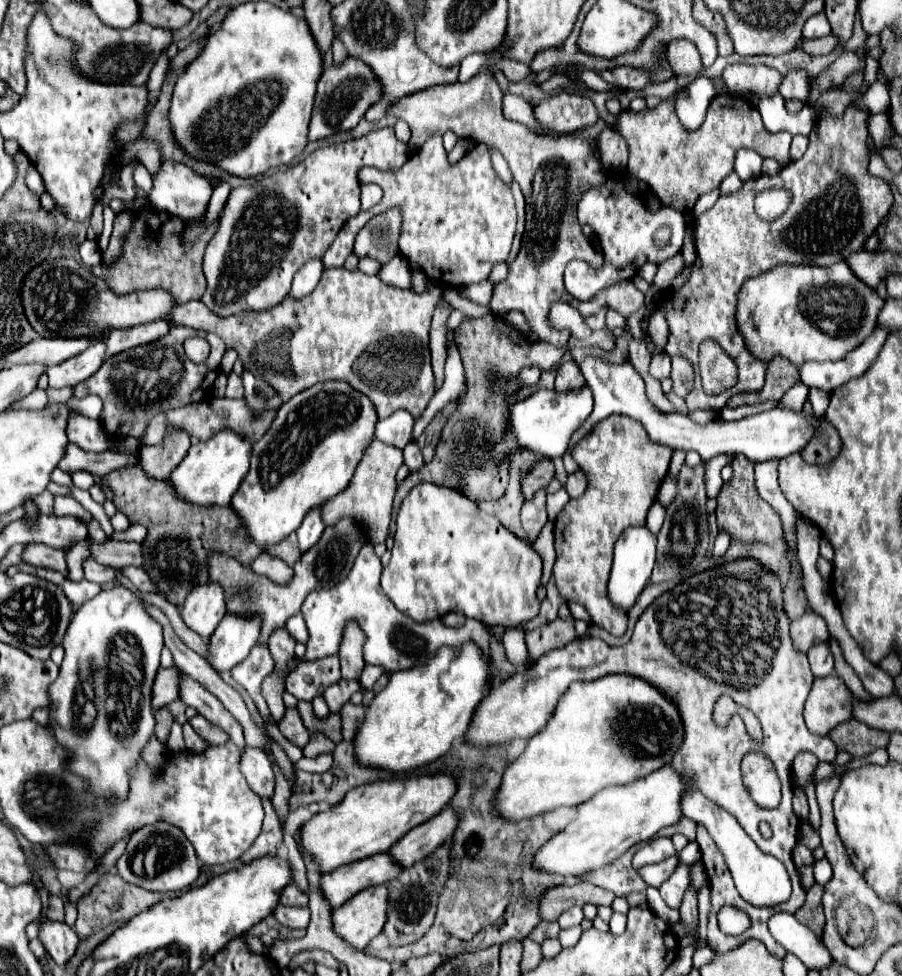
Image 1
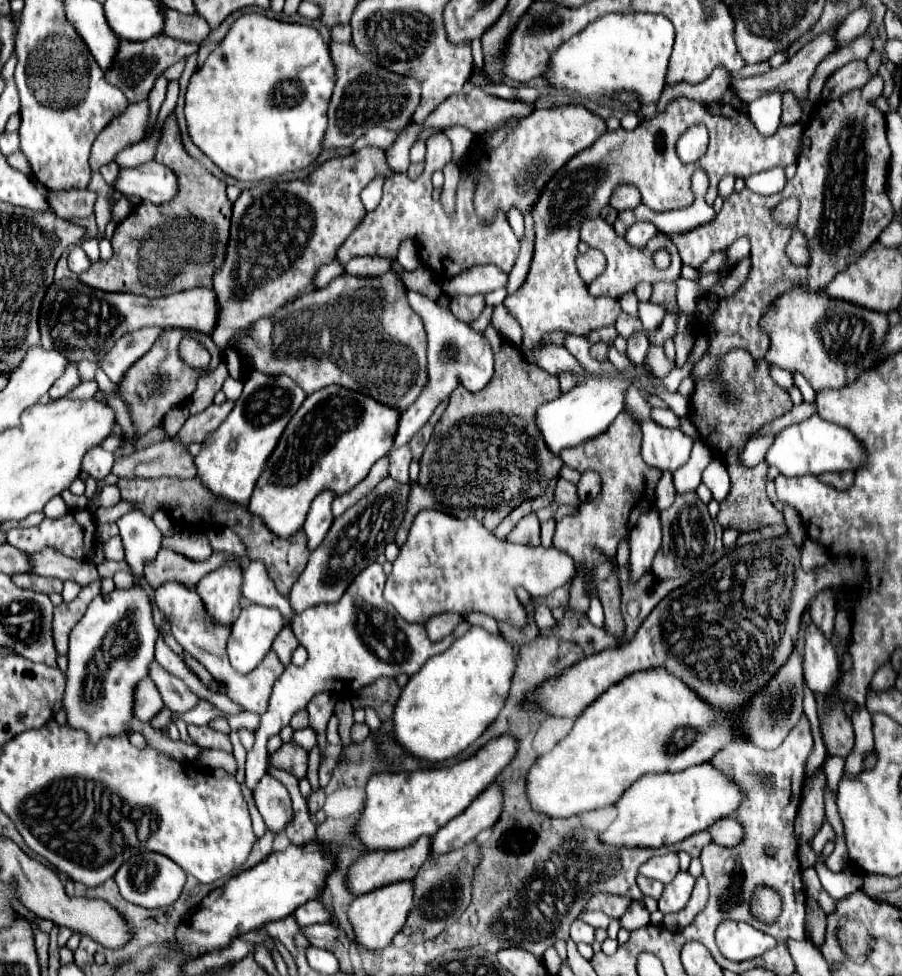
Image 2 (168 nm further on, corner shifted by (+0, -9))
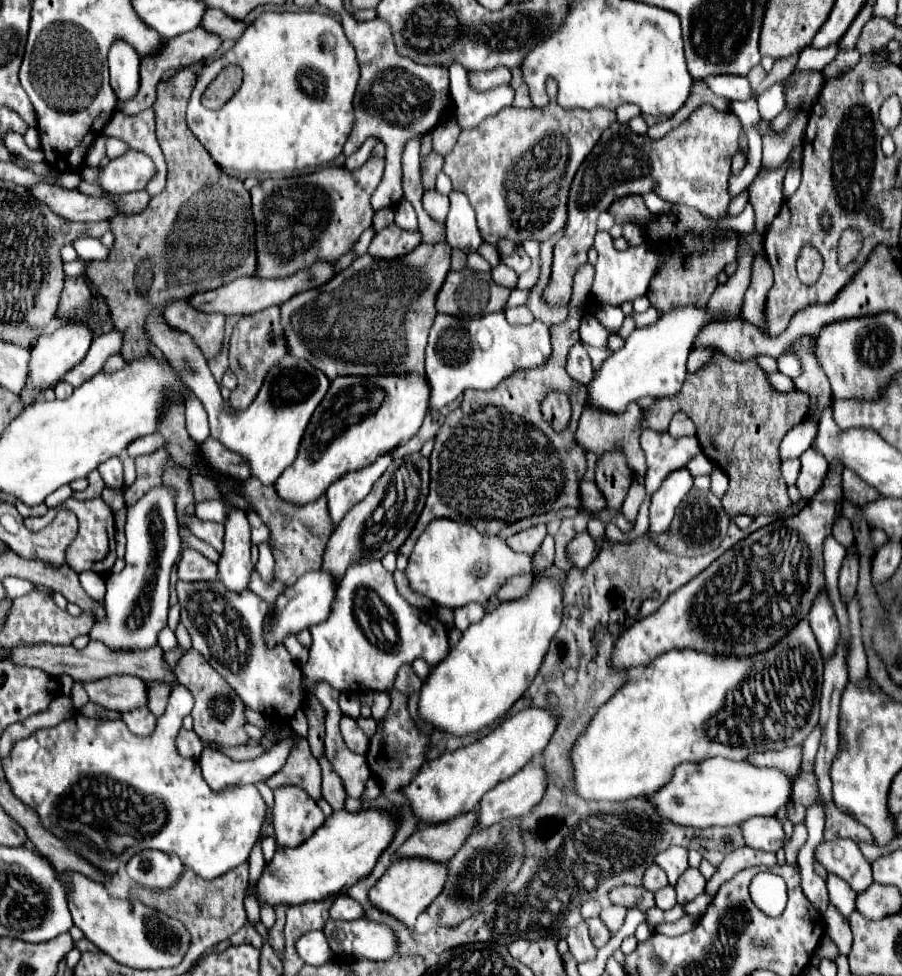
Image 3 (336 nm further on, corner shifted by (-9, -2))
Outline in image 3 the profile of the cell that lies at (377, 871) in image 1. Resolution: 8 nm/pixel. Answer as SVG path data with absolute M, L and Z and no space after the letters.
M477 810L455 816L451 822L421 826L397 850L395 860L425 858L433 862L447 862L463 846L467 836L475 830L475 824L477 824Z

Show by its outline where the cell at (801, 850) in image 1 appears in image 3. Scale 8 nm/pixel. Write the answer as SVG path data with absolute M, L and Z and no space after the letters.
M829 904L827 912L823 914L823 924L825 924L825 934L835 942L839 952L847 956L851 950L851 942L853 942L849 920L833 904Z

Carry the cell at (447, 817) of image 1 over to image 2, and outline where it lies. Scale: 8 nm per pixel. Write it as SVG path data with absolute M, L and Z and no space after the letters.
M492 783L488 789L484 789L470 807L456 817L452 823L444 825L434 837L432 837L432 851L436 853L448 853L452 849L464 847L468 841L474 841L476 835L484 829L490 829L502 815L504 809L504 793L500 783Z

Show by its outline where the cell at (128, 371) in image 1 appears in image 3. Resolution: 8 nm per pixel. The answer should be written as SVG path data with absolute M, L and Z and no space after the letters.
M177 300L165 310L163 316L169 326L173 326L175 330L185 330L189 336L193 336L207 360L215 358L221 352L225 326L223 314L205 314L191 308L187 300Z

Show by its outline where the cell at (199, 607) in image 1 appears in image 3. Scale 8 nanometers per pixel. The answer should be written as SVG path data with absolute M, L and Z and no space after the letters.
M231 510L225 522L225 548L219 558L219 580L227 590L243 592L249 588L253 564L249 558L251 536L245 512Z

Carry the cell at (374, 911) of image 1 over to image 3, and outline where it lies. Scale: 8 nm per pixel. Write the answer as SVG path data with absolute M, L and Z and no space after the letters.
M397 860L389 866L389 870L377 880L377 884L369 892L371 904L403 922L407 928L413 928L415 918L437 898L437 894L443 890L447 878L445 864L437 862L423 862L423 860Z

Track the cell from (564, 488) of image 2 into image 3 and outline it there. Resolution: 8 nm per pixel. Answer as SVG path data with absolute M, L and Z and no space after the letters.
M581 482L579 486L579 494L581 494L581 510L591 510L591 512L597 512L597 510L603 510L607 506L603 494L599 492L599 488L595 486L595 482Z

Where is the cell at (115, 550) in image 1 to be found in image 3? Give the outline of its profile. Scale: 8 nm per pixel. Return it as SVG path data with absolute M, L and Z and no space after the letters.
M185 548L177 564L177 576L179 580L189 580L189 582L193 580L209 582L215 578L215 562L207 560L193 548Z

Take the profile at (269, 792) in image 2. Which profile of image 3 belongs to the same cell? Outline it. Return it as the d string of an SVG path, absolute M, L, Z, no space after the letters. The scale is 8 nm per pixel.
M281 786L273 790L273 796L273 826L279 846L299 846L325 822L325 814L305 790Z

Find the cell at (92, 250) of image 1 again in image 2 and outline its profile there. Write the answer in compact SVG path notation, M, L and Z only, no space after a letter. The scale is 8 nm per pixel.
M72 247L70 253L68 253L68 269L78 275L78 273L82 273L88 267L90 267L90 261L88 261L86 253L80 247Z

